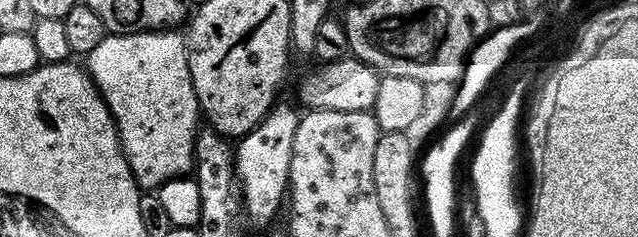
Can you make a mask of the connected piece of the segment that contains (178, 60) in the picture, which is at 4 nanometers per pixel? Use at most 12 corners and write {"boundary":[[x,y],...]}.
{"boundary":[[179,30],[108,33],[86,70],[137,187],[194,167]]}

